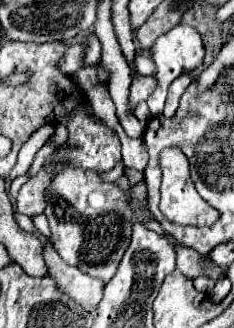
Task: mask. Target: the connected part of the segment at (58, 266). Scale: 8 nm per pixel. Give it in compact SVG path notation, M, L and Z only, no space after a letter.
M16 213L16 221L20 223L20 227L26 233L32 233L40 239L42 255L44 255L44 261L48 267L48 277L56 281L58 289L62 293L66 293L70 299L80 301L80 305L86 311L94 311L98 307L98 303L102 301L104 281L98 277L90 277L90 275L74 275L74 267L66 265L62 259L54 259L54 247L50 247L50 241L34 227L32 219Z

